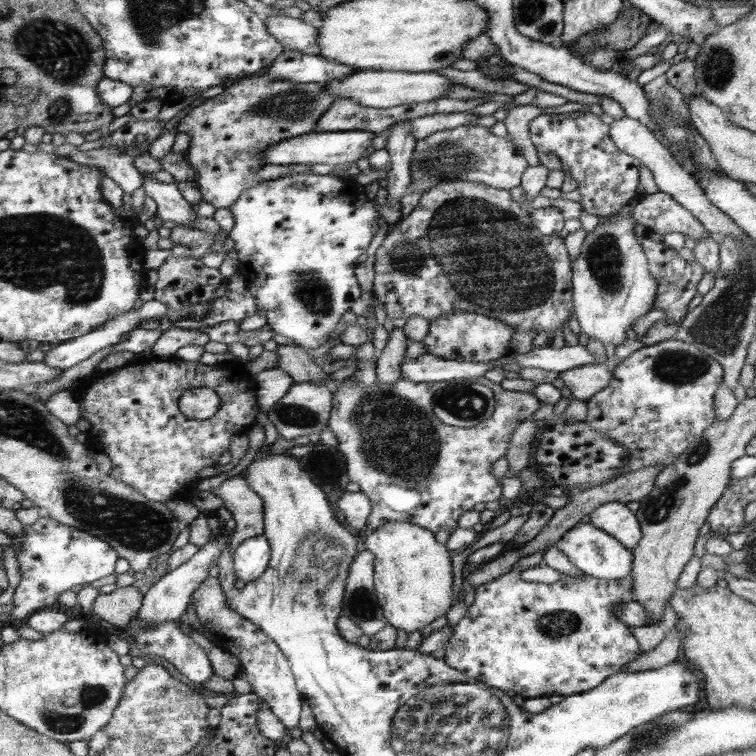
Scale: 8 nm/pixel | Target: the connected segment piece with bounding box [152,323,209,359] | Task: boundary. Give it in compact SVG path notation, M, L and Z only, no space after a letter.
M186 323L173 324L164 328L164 332L162 332L152 348L152 354L165 359L175 358L178 350L188 346L188 344L204 347L208 342L209 336L205 332L192 330L187 327Z

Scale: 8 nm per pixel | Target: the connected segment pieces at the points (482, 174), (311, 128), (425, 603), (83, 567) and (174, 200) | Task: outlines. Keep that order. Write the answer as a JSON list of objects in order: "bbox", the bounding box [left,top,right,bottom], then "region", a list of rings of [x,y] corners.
[{"bbox":[409,126,527,192],"region":[[[460,126],[440,130],[422,138],[415,147],[410,164],[409,190],[424,192],[443,180],[470,180],[483,182],[492,188],[510,190],[520,186],[523,172],[527,170],[527,157],[512,142],[508,142],[484,126]]]},{"bbox":[176,75,336,209],"region":[[[252,75],[235,81],[219,96],[205,100],[188,112],[181,118],[176,131],[190,136],[190,147],[185,151],[185,155],[188,164],[191,164],[191,168],[195,168],[197,172],[195,181],[202,193],[202,201],[212,204],[215,209],[230,209],[244,191],[263,181],[256,173],[256,169],[264,167],[267,162],[261,161],[257,154],[289,137],[316,131],[318,119],[336,100],[335,96],[324,90],[323,83],[296,83]]]},{"bbox":[362,520,452,633],"region":[[[391,520],[374,529],[367,530],[362,538],[364,550],[368,550],[374,557],[374,588],[375,598],[383,610],[383,616],[390,627],[412,633],[421,631],[432,624],[436,618],[444,616],[452,606],[452,560],[448,554],[447,545],[441,545],[434,538],[435,533],[420,525],[405,520],[398,522]]]},{"bbox":[11,515,119,619],"region":[[[46,515],[37,519],[34,524],[24,524],[24,532],[21,536],[11,539],[15,558],[19,564],[20,584],[15,589],[13,602],[16,604],[11,611],[14,619],[30,618],[37,611],[44,609],[59,609],[58,597],[66,590],[76,590],[91,585],[92,582],[115,574],[115,565],[119,554],[107,544],[102,537],[96,536],[85,529],[72,528],[66,524],[60,524]]]},{"bbox":[143,179,197,227],"region":[[[143,179],[146,197],[152,198],[156,204],[156,216],[163,221],[172,221],[181,227],[191,226],[197,218],[196,212],[178,191],[177,183],[159,183],[156,179]]]}]

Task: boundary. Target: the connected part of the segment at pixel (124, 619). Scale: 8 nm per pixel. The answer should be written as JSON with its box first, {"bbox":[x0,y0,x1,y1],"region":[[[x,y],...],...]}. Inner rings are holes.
{"bbox":[92,586,144,627],"region":[[[132,586],[117,587],[111,594],[100,594],[94,599],[92,612],[115,627],[125,627],[138,615],[144,592]]]}

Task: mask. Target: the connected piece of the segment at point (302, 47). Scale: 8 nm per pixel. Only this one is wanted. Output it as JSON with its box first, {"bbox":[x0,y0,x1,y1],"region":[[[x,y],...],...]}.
{"bbox":[267,16,319,54],"region":[[[268,16],[267,27],[284,48],[302,54],[319,54],[319,30],[302,19],[283,16]]]}

